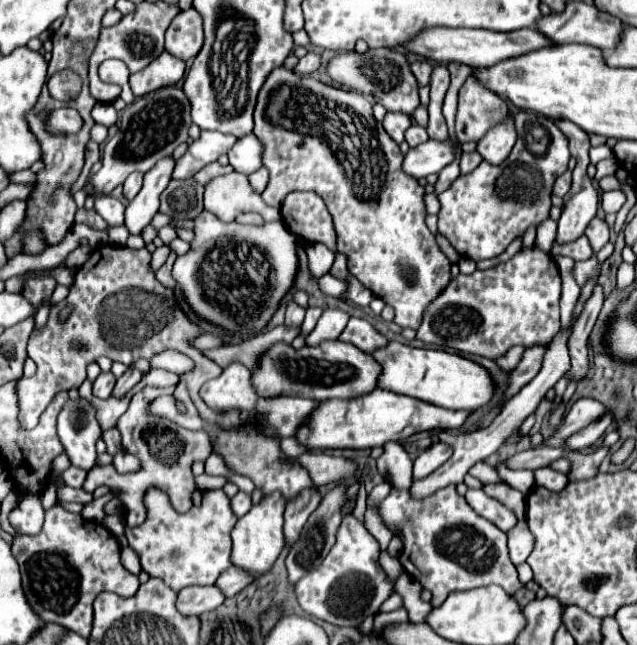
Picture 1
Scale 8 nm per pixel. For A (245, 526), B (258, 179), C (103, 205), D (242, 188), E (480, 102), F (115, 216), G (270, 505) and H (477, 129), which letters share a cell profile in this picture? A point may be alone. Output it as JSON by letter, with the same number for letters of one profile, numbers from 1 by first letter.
{"A":1,"B":2,"C":3,"D":4,"E":5,"F":3,"G":1,"H":5}

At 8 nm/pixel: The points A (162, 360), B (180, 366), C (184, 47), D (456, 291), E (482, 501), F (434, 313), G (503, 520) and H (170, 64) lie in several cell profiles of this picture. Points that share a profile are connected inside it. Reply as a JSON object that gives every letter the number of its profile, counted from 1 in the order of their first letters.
{"A":1,"B":1,"C":2,"D":3,"E":4,"F":3,"G":4,"H":5}

